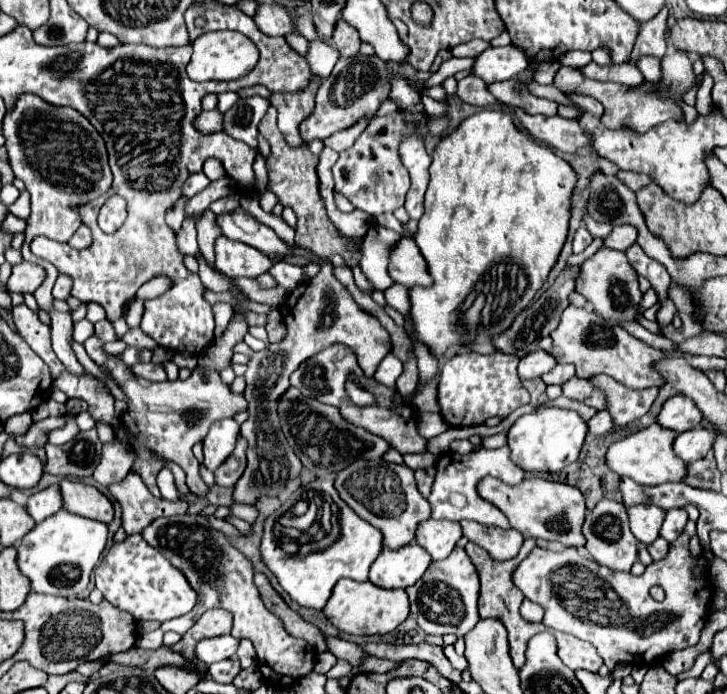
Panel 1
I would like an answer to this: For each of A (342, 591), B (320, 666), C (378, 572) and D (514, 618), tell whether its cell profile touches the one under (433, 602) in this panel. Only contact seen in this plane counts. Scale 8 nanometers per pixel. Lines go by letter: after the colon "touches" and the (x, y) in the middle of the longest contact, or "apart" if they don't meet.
A: touches (408, 600)
B: apart
C: touches (420, 577)
D: touches (477, 577)

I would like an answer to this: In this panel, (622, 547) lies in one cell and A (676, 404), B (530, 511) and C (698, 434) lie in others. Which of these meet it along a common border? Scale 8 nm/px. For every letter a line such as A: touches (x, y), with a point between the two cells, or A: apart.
A: apart
B: touches (582, 529)
C: apart

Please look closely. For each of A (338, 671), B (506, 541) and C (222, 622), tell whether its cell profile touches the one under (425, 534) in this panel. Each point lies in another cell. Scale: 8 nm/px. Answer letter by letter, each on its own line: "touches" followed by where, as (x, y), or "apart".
A: apart
B: touches (460, 528)
C: apart

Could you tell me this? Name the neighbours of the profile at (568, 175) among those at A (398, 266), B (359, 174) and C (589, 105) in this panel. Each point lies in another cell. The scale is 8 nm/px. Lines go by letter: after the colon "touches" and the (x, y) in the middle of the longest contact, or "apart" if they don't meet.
A: touches (426, 267)
B: touches (446, 133)
C: apart

